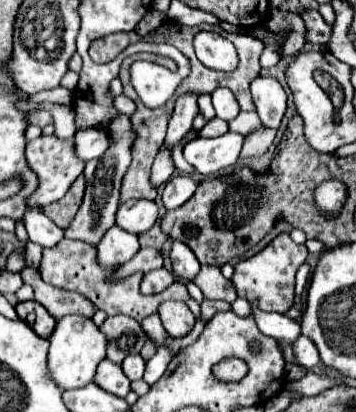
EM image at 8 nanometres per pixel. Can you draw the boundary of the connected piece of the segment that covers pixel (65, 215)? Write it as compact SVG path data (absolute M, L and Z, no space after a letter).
M78 176L76 182L72 184L72 188L66 192L66 196L62 200L58 200L54 204L48 204L48 210L46 210L48 218L56 226L66 228L74 220L74 216L78 212L82 196L84 196L84 176Z

